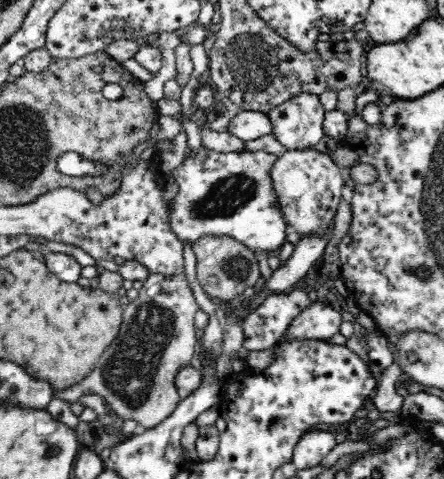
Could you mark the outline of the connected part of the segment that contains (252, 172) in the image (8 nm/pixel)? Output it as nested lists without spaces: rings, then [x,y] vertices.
[[[202,146],[196,156],[185,159],[170,174],[175,177],[175,182],[179,185],[179,192],[173,198],[175,208],[170,214],[171,229],[179,240],[193,246],[208,234],[211,234],[211,237],[225,237],[227,234],[227,237],[243,243],[253,251],[277,254],[286,244],[288,236],[285,232],[288,227],[287,221],[281,211],[281,203],[273,189],[273,179],[271,179],[271,170],[278,158],[279,156],[264,150],[218,153]]]

